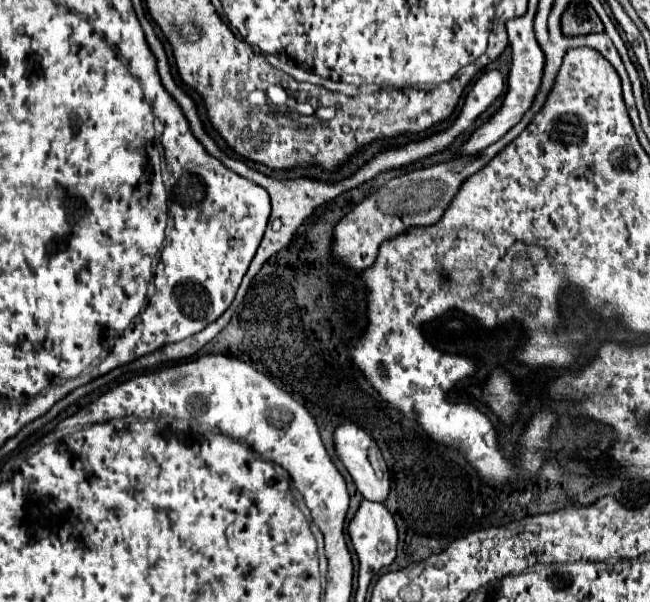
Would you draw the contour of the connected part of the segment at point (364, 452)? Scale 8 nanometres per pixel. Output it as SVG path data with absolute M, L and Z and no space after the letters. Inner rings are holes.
M342 423L334 429L334 449L336 449L336 455L340 457L340 461L344 463L344 467L348 469L350 477L354 479L362 497L366 497L370 501L384 501L388 495L388 489L390 489L390 473L388 473L388 467L382 459L382 453L378 449L374 437L368 435L364 429L360 429L354 423Z

